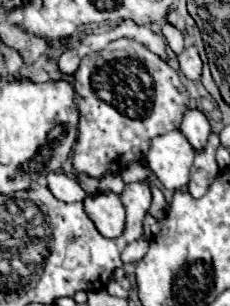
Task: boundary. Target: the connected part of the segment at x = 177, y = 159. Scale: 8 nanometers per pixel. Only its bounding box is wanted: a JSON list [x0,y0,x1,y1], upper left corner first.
[146,130,194,190]

